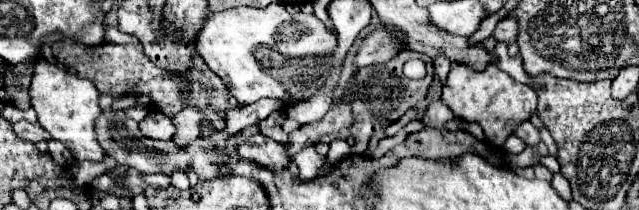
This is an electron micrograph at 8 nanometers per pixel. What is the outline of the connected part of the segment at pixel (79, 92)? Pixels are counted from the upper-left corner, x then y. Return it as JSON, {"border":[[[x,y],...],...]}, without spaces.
{"border":[[[41,60],[35,64],[29,94],[31,94],[31,104],[37,112],[39,124],[55,140],[63,142],[77,162],[83,162],[83,160],[105,162],[107,160],[107,154],[103,152],[95,136],[95,120],[101,116],[101,108],[99,108],[99,92],[91,80],[77,78],[65,68],[59,68]]]}

